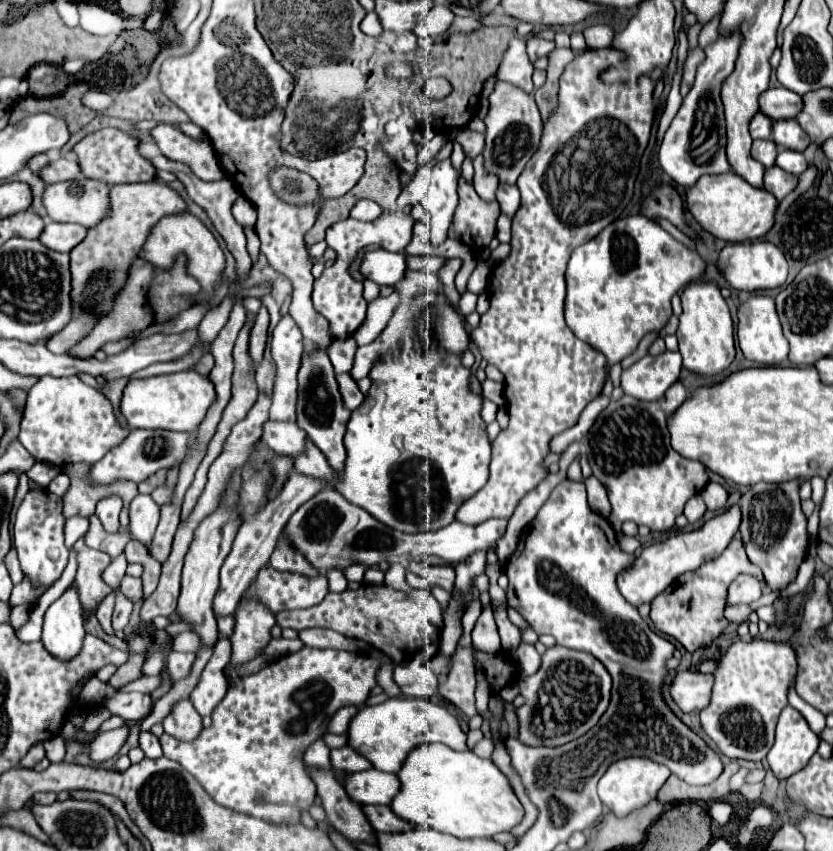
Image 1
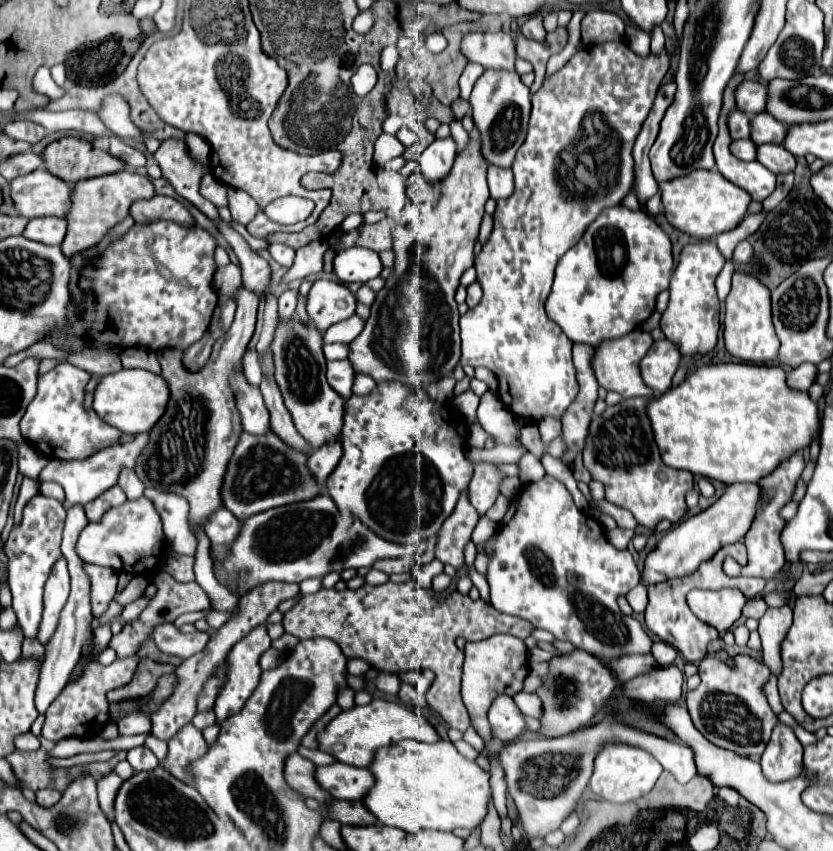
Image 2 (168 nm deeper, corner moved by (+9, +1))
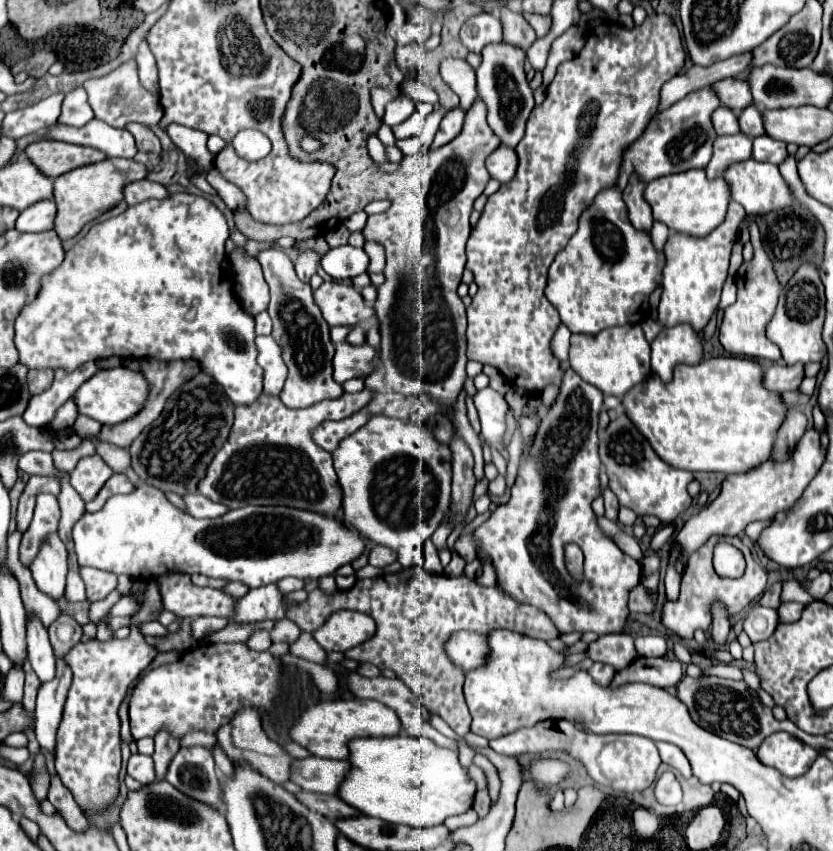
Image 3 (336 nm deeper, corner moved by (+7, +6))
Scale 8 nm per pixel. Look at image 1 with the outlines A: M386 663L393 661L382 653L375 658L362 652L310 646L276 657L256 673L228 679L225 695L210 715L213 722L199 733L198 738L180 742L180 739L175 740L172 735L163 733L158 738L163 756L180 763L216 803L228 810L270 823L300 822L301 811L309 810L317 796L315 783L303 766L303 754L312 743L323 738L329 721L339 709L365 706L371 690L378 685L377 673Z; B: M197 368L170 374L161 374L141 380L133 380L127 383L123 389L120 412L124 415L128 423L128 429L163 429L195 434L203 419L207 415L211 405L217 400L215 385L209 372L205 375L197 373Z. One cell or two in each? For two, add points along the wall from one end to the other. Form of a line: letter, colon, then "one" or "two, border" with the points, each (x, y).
A: one
B: one

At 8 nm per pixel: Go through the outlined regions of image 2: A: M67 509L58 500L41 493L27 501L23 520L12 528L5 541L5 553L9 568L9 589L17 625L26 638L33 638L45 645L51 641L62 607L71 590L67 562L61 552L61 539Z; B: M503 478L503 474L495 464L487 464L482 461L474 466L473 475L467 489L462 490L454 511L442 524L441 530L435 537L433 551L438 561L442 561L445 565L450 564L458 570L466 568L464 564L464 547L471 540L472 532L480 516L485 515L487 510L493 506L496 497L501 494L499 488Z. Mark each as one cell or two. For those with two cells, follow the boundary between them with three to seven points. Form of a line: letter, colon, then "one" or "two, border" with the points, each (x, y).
A: two, border (61, 554), (53, 564), (43, 586), (42, 614), (37, 638)
B: two, border (467, 489), (469, 503), (481, 515)

